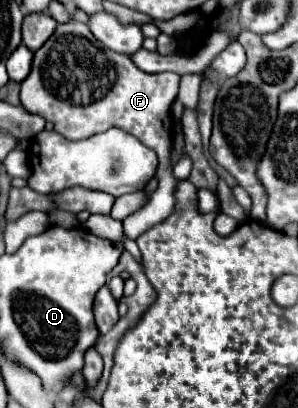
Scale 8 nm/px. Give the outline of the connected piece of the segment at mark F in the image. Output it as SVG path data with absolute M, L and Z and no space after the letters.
M78 21L58 25L54 35L34 53L32 71L20 83L22 107L52 121L54 129L70 141L92 137L110 127L120 127L156 151L160 161L156 171L158 187L144 207L124 219L124 233L130 239L136 239L150 227L168 219L176 205L174 193L180 181L172 173L170 149L176 125L170 105L178 95L178 83L178 73L150 75L140 71L128 55L104 47L94 39L88 25Z

